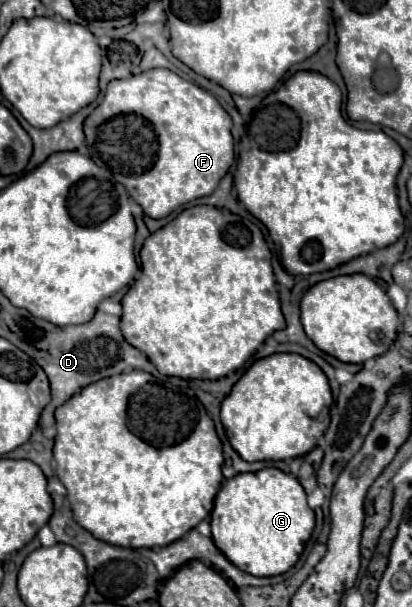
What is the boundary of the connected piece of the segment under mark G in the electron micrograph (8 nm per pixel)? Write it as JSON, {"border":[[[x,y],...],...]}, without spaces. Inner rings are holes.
{"border":[[[277,468],[237,474],[223,482],[211,512],[215,546],[243,572],[277,576],[287,572],[301,556],[315,528],[315,514],[307,504],[299,480]]]}

